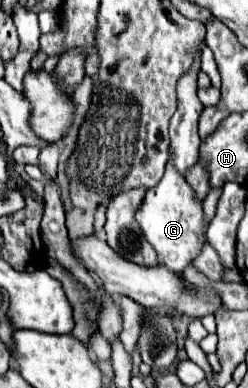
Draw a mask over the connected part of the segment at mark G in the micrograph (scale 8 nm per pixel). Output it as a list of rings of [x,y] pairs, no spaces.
[[[169,165],[159,185],[145,193],[135,213],[135,221],[139,223],[149,245],[157,251],[159,263],[175,273],[183,271],[189,265],[189,261],[193,261],[199,255],[201,245],[205,243],[201,233],[203,207],[201,203],[197,203],[197,199],[193,199],[193,191],[187,185],[187,181],[181,179],[181,175],[177,175],[177,171],[173,171],[173,167]]]

